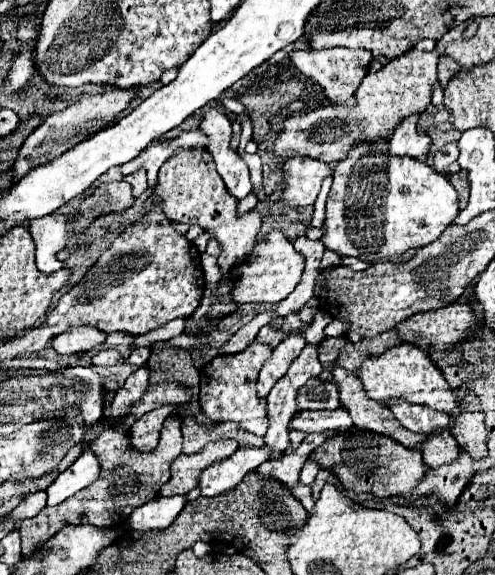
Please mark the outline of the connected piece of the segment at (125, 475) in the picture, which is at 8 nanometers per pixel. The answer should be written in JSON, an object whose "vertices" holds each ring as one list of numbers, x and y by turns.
{"vertices":[[170,417,164,423,162,439,150,455,142,455,140,451,134,451,132,447,126,447,128,433,118,431,116,427,104,427,102,435,90,443,90,451,96,455,100,463,100,477,90,483,86,489,78,491,74,497,66,499,60,505,44,507,36,517,24,519,20,523,20,537,22,537,22,555,24,559,30,559,36,555,48,539,52,539,64,525,96,525,96,527,114,527,118,525,120,517,128,519,130,513,154,499,160,491,160,487,170,479,170,465,172,461,182,453,182,433,180,425,174,425,176,421]]}

